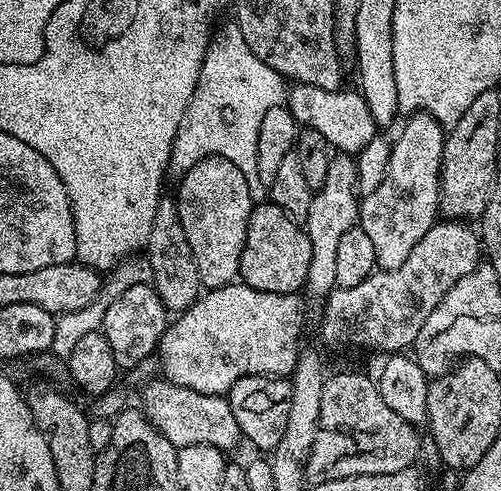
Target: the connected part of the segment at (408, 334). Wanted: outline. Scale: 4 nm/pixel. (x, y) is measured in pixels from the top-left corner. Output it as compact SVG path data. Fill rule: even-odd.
M442 219L435 223L412 247L408 259L400 263L395 269L378 269L371 273L364 283L356 283L356 287L340 289L335 287L325 298L326 306L322 309L322 337L330 349L346 349L351 345L354 349L379 349L382 355L394 355L399 351L406 351L413 346L416 335L420 335L420 327L424 327L424 319L436 311L440 299L448 295L452 286L464 279L480 264L484 250L480 244L477 232L469 229L469 224L453 219Z

